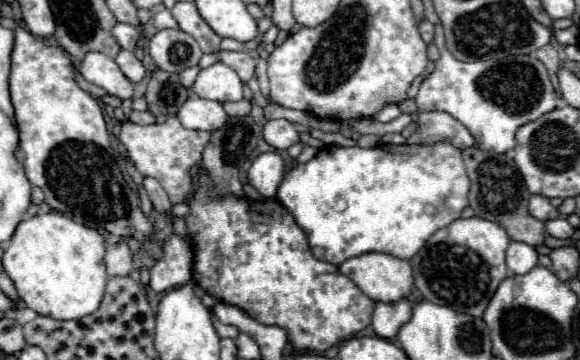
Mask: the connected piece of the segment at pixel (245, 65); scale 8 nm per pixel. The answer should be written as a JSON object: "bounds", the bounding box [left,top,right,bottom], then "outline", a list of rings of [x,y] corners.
{"bounds":[219,51,253,83],"outline":[[[219,51],[219,59],[221,63],[229,65],[243,83],[247,83],[253,75],[251,75],[251,53],[249,51],[241,51],[241,53],[235,53],[235,51]]]}

